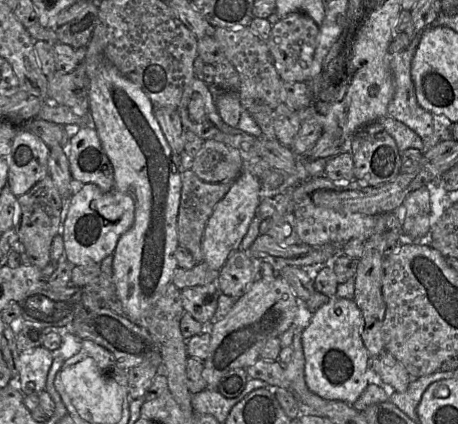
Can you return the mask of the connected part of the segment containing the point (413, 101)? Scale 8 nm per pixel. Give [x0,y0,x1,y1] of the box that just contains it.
[387,33,440,151]

